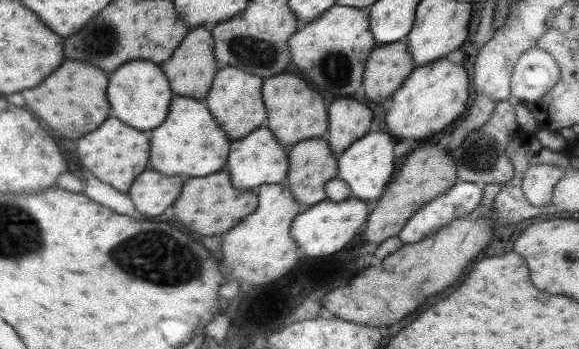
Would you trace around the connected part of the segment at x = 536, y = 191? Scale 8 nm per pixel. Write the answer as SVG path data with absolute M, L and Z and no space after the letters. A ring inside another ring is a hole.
M537 164L529 168L523 177L522 189L526 199L536 207L551 203L554 186L563 177L558 166Z

